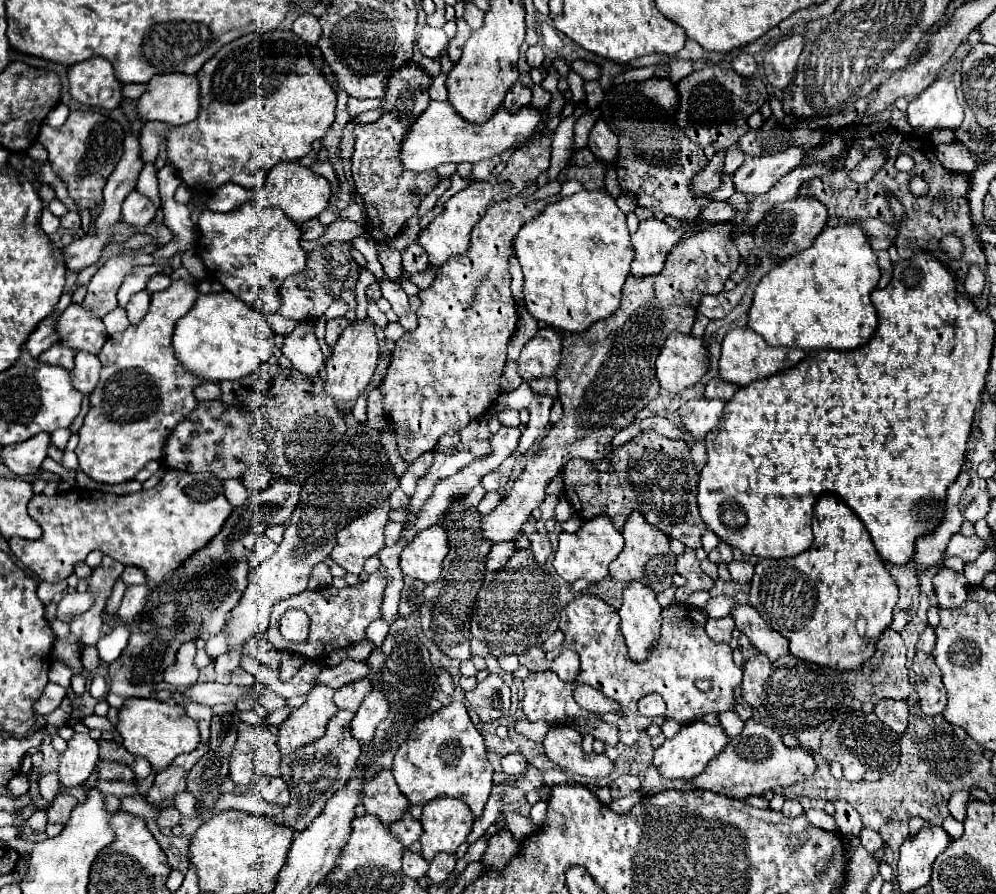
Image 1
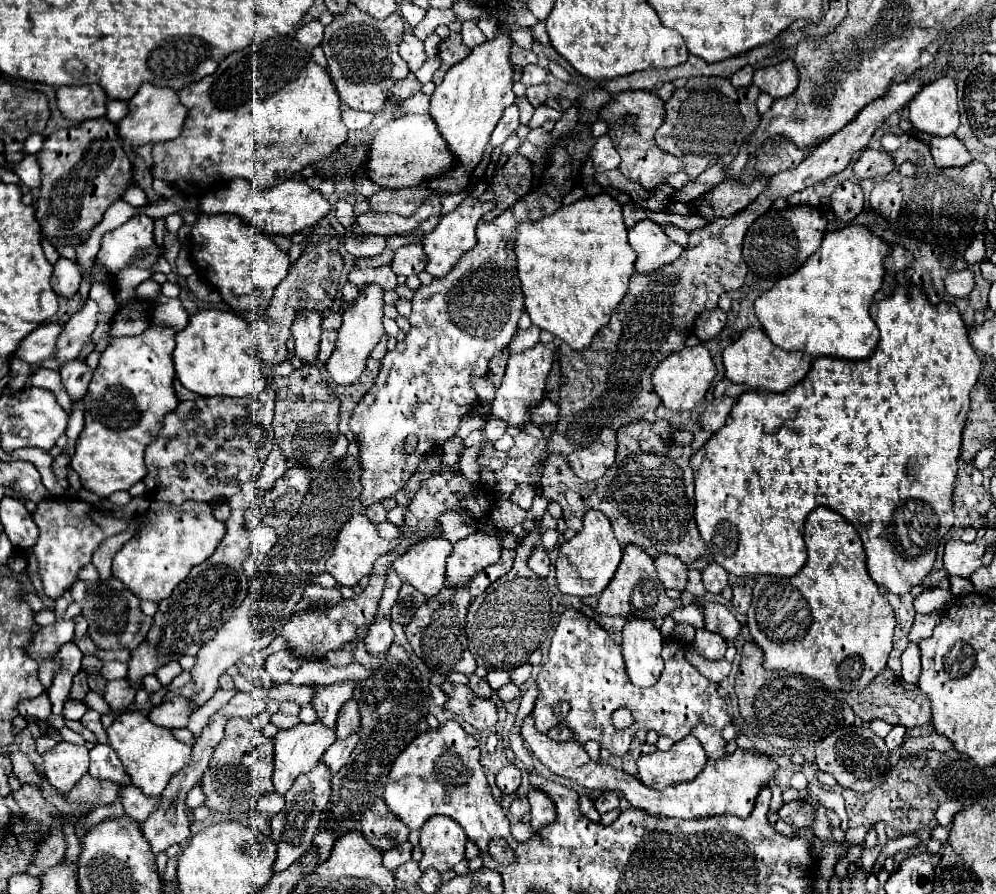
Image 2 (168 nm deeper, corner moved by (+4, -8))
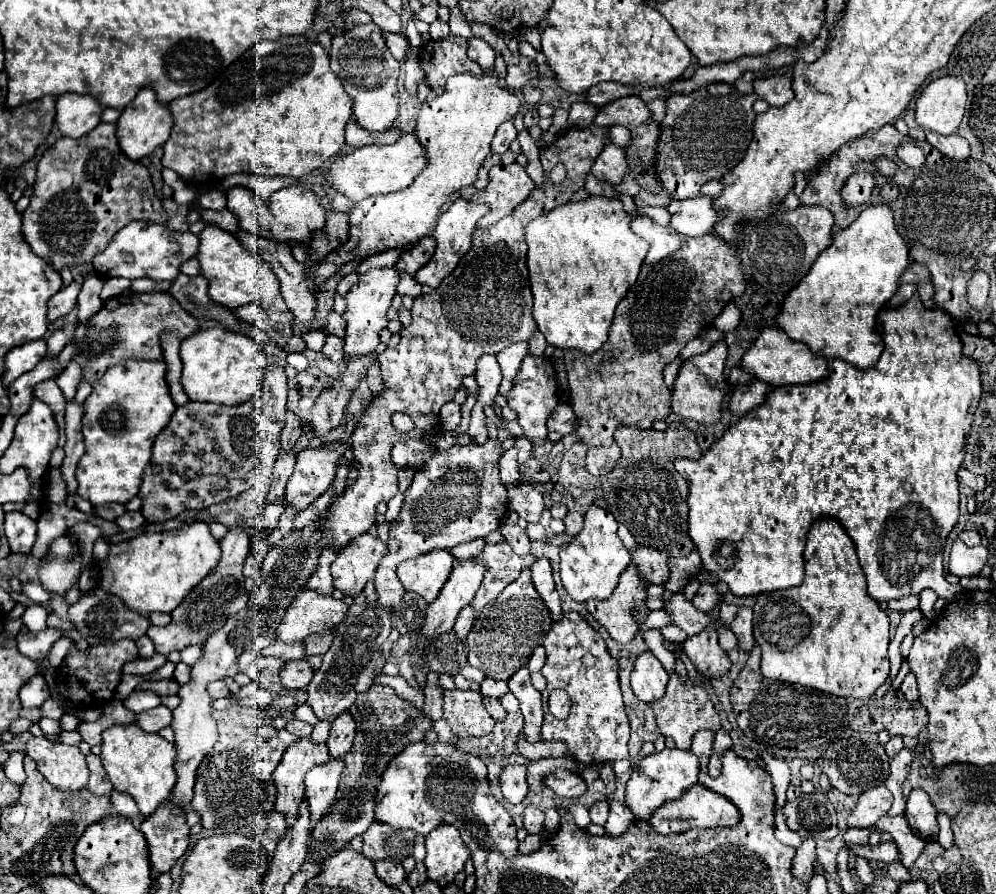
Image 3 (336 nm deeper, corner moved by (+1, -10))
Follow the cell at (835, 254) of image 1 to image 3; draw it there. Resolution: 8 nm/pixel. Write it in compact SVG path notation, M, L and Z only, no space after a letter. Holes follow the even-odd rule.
M886 204L868 206L862 214L844 230L832 234L832 246L826 248L810 268L810 274L798 282L798 286L784 298L776 322L796 342L804 342L812 354L824 358L842 358L856 368L872 368L882 350L884 342L876 330L876 314L886 300L890 300L898 288L898 278L906 268L908 244L896 232L892 210Z

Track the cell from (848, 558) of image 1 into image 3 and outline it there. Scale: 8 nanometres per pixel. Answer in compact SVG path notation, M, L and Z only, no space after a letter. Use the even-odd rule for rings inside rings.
M834 518L812 524L804 558L806 576L798 588L756 596L754 638L762 648L762 674L844 698L870 698L890 672L888 614L868 596L852 538Z

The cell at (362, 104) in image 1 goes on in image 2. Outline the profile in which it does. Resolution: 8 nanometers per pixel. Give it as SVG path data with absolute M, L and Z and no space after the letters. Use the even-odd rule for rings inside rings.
M343 106L343 116L341 118L343 118L343 124L349 130L363 130L373 120L371 114L367 114L367 112L355 112L355 110L347 108L347 106Z

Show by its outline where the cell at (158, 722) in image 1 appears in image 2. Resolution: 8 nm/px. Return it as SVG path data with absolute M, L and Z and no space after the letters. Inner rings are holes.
M137 710L125 712L113 720L113 724L107 728L107 744L117 752L127 776L131 778L131 784L149 798L155 798L163 792L171 776L187 764L191 754L191 746L175 740L169 728L151 724L151 720Z

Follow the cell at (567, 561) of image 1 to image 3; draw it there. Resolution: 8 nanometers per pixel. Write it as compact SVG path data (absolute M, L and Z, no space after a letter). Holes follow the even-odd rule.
M592 504L590 510L586 512L586 522L582 532L560 552L560 578L562 584L568 592L570 598L578 600L578 602L586 602L586 600L606 600L610 598L610 594L614 592L620 574L628 568L632 556L630 552L624 548L624 544L620 542L618 534L618 524L614 520L614 516Z

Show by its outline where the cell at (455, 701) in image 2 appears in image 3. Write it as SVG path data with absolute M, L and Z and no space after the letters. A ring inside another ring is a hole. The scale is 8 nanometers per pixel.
M454 688L444 690L442 696L444 718L456 736L488 736L494 730L496 720L486 712L478 692L464 692Z

